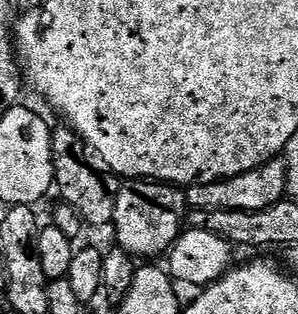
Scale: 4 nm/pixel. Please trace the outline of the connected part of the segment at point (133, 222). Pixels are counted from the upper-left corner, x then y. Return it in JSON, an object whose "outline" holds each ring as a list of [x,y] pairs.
{"outline":[[[133,180],[122,185],[118,193],[118,203],[115,204],[112,229],[117,229],[116,245],[133,255],[137,260],[153,260],[156,254],[164,255],[173,247],[179,235],[183,233],[183,227],[187,222],[187,203],[184,193],[178,187],[163,182],[152,180]]]}

